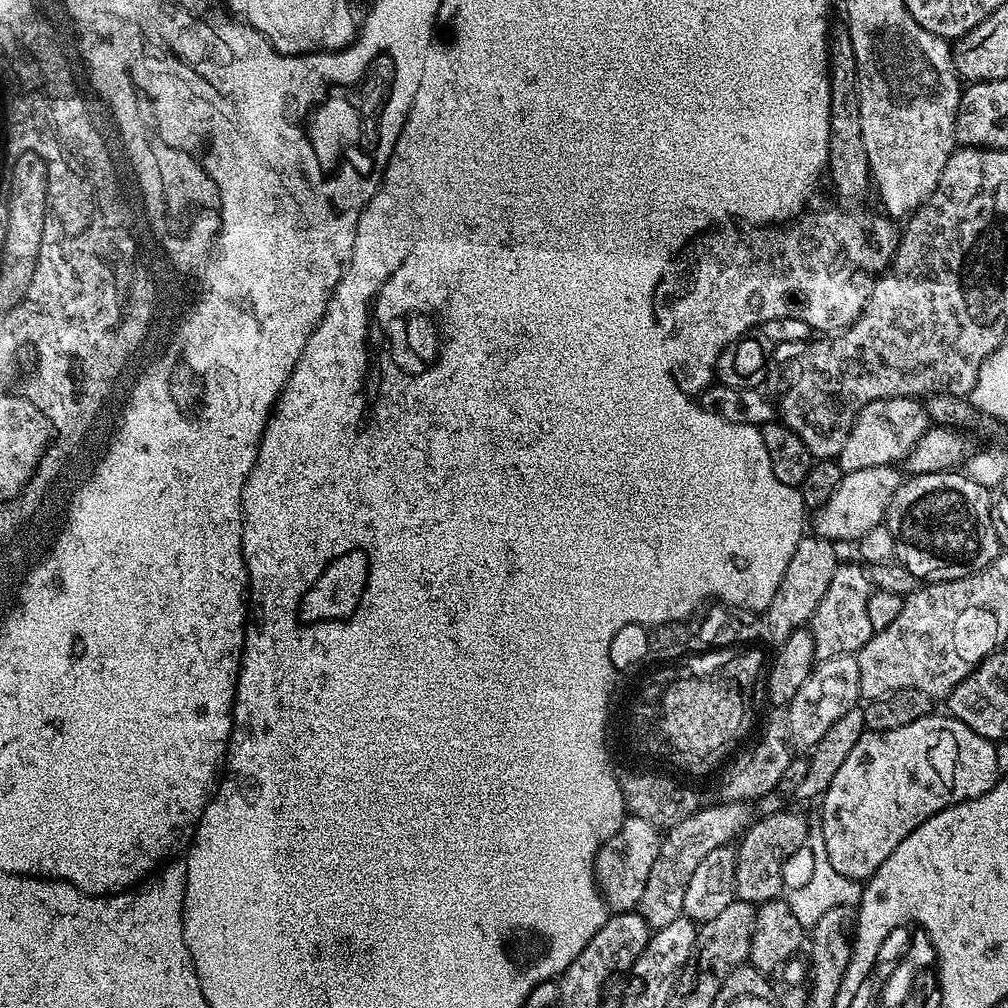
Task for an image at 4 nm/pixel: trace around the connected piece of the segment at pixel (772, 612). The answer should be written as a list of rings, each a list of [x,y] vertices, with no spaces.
[[[815,534],[800,537],[794,558],[790,558],[790,566],[786,566],[786,574],[782,574],[782,582],[778,582],[778,590],[774,590],[774,598],[770,598],[766,613],[768,636],[773,640],[773,645],[786,642],[794,630],[805,627],[811,621],[814,610],[818,610],[818,602],[822,602],[826,589],[830,587],[830,578],[834,578],[838,563],[836,548],[833,541],[823,540]]]

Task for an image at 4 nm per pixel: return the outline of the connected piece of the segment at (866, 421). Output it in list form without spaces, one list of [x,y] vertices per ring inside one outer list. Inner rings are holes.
[[[899,396],[889,400],[870,402],[856,415],[854,426],[846,438],[846,446],[842,446],[838,461],[843,473],[866,470],[870,466],[889,466],[893,462],[903,461],[904,457],[914,450],[914,446],[930,427],[927,407],[919,399],[910,396]]]

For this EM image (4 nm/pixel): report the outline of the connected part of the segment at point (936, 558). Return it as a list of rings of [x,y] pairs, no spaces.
[[[963,471],[935,472],[934,474],[909,475],[901,479],[890,506],[886,523],[890,534],[894,534],[896,560],[914,574],[917,581],[935,582],[957,580],[975,572],[981,572],[1002,551],[1002,545],[992,525],[992,498],[989,489],[983,488]]]

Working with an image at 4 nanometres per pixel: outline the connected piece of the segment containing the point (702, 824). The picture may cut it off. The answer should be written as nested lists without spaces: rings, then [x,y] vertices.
[[[715,802],[709,808],[701,807],[692,816],[678,822],[674,827],[663,833],[660,841],[660,853],[654,858],[654,866],[650,869],[650,878],[646,878],[646,890],[642,890],[642,898],[638,905],[640,917],[648,923],[649,929],[655,930],[662,926],[670,926],[682,915],[682,897],[686,894],[686,886],[690,883],[690,874],[694,874],[698,862],[710,854],[710,850],[731,845],[747,829],[750,823],[749,805],[744,802]]]

